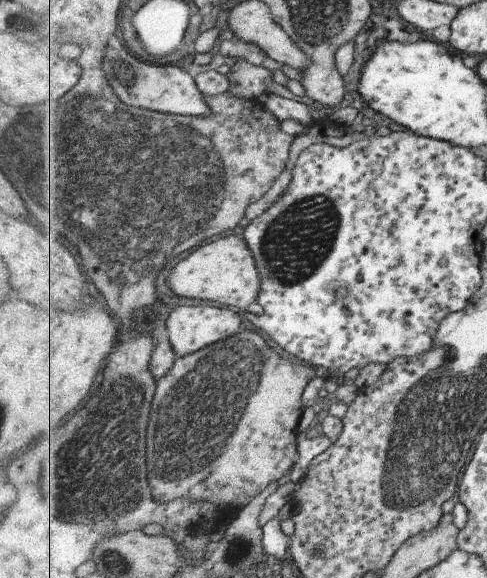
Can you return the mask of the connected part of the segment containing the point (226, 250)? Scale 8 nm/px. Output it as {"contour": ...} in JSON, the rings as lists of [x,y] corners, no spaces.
{"contour":[[[227,235],[214,243],[199,247],[191,253],[187,260],[179,265],[168,275],[168,285],[175,295],[187,299],[205,299],[224,305],[231,305],[240,312],[250,311],[257,305],[262,287],[262,277],[258,269],[258,261],[254,251],[247,244],[243,235]]]}

